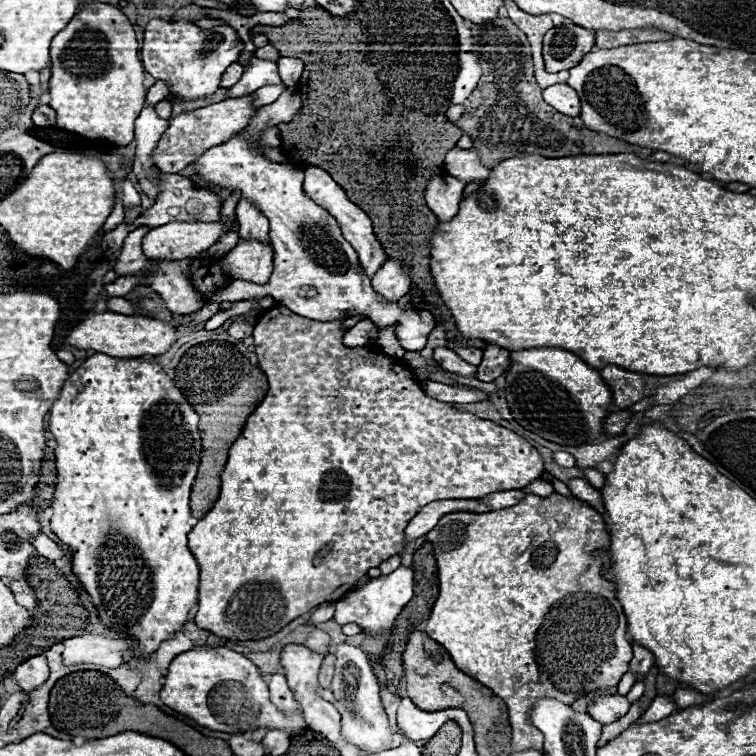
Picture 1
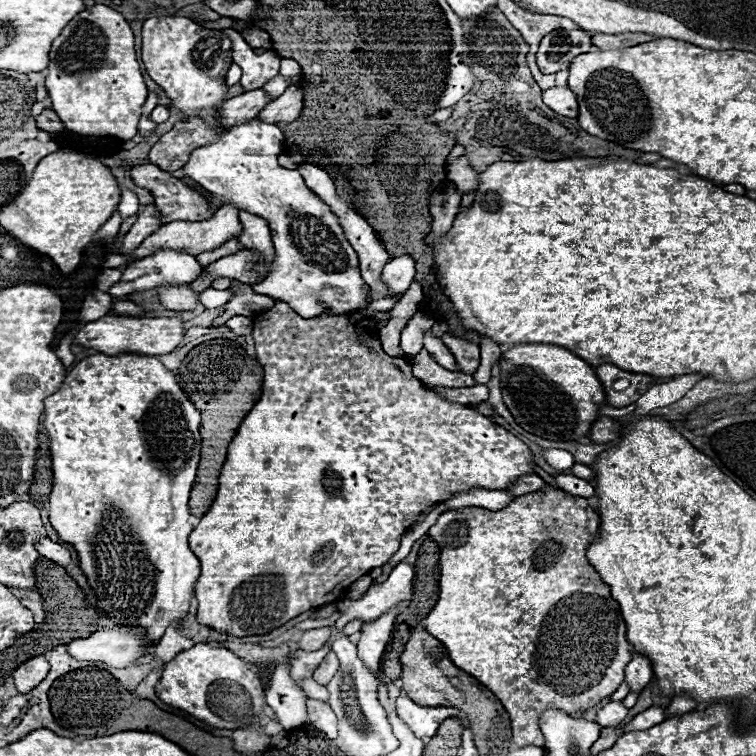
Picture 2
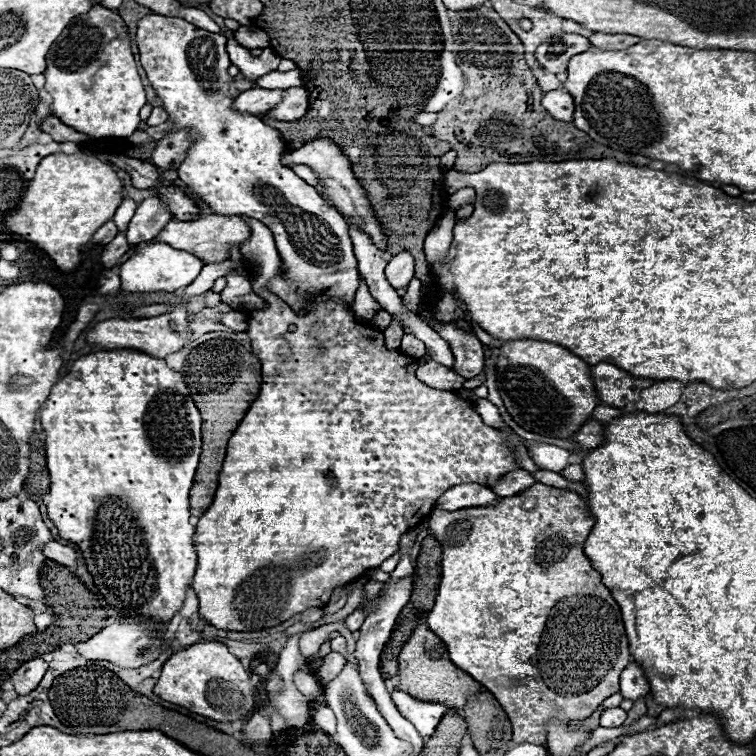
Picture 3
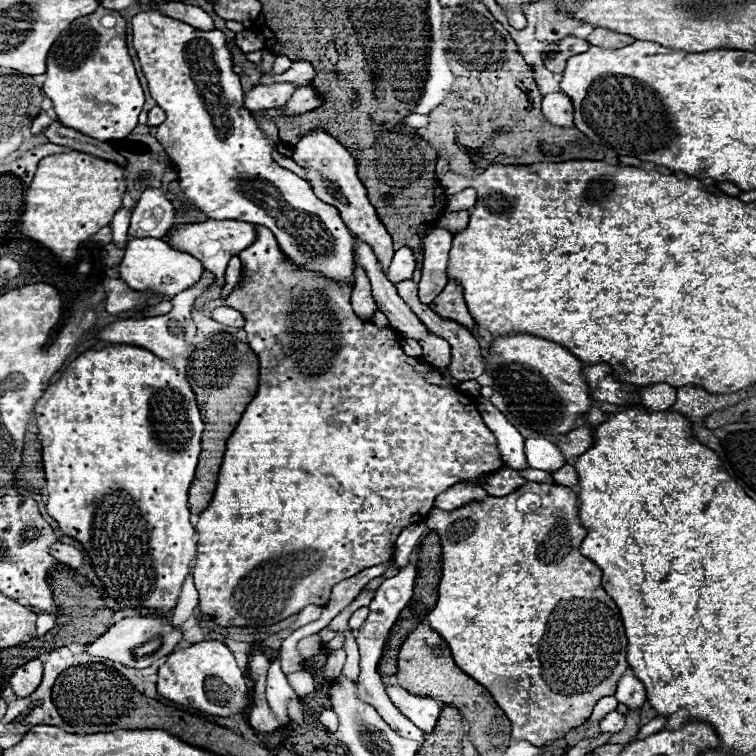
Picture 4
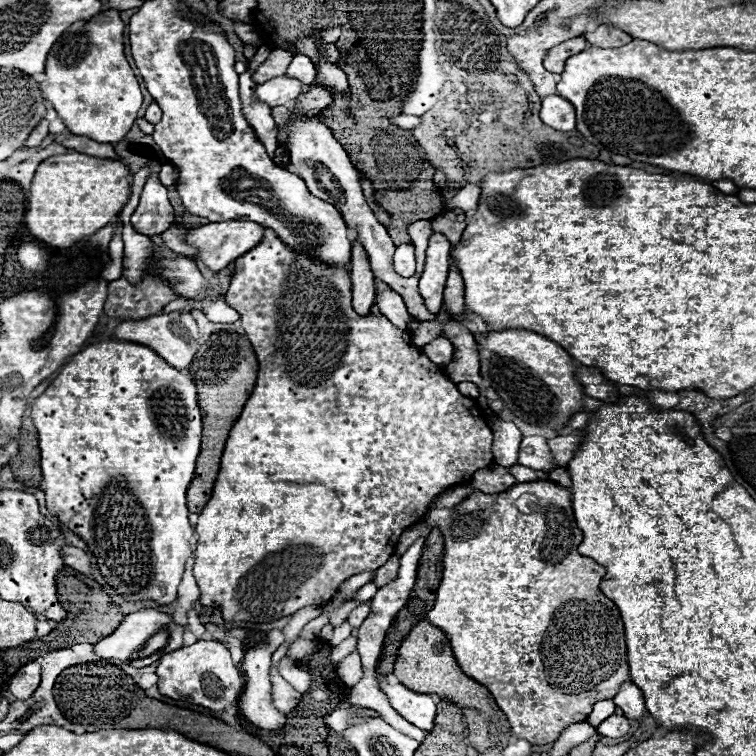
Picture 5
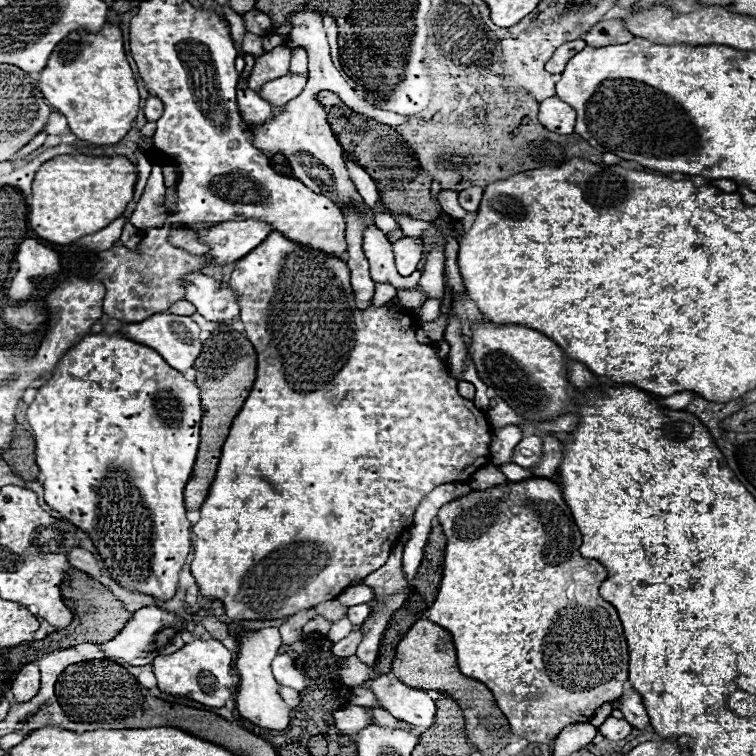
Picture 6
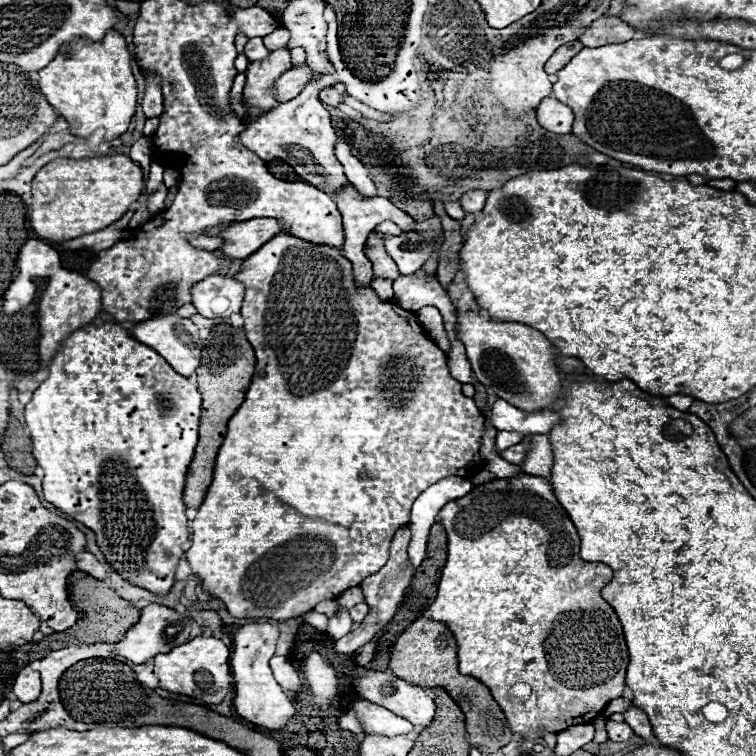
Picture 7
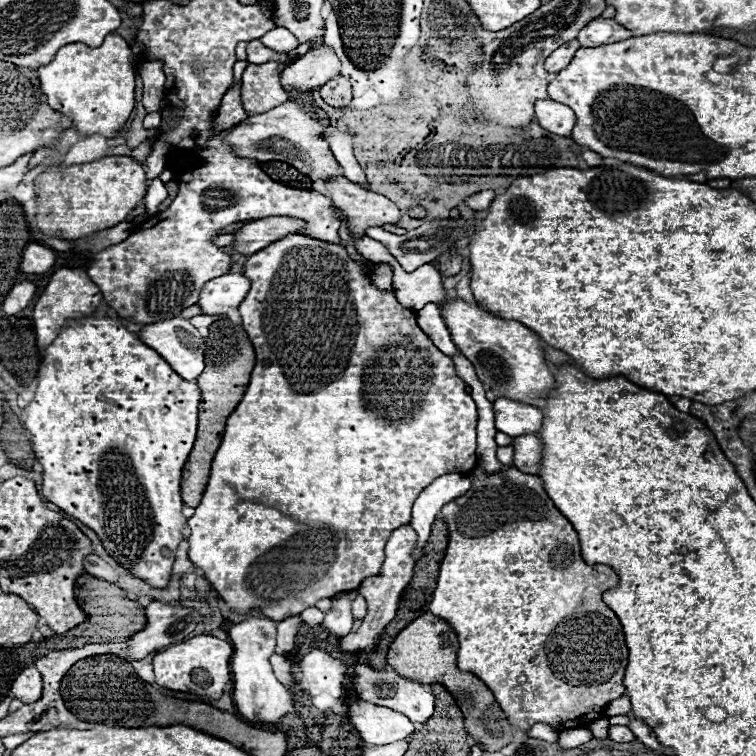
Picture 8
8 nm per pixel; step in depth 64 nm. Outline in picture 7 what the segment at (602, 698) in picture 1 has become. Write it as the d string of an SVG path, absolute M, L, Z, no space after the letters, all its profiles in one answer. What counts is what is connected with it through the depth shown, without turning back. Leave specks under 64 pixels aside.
M608 720L606 722L606 734L608 734L608 740L612 740L612 742L624 742L632 736L632 730L630 730L630 726L626 726L626 722Z

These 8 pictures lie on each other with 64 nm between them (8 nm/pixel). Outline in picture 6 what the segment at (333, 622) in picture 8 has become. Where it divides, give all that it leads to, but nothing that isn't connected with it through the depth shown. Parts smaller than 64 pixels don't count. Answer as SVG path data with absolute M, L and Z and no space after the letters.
M342 618L342 620L338 620L338 622L332 624L332 628L330 628L330 632L328 632L328 638L330 638L332 642L338 642L338 640L346 638L350 632L352 632L350 620L348 620L348 618Z

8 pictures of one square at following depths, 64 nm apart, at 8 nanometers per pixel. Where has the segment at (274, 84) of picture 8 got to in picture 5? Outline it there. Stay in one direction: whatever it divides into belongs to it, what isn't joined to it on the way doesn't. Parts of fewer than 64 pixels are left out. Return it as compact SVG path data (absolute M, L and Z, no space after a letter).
M276 48L276 50L270 52L270 56L266 58L266 62L254 72L252 78L254 78L256 84L262 84L262 82L266 82L270 78L284 76L286 70L288 70L288 66L290 66L290 62L292 62L292 54L286 52L286 50L282 50L282 48Z

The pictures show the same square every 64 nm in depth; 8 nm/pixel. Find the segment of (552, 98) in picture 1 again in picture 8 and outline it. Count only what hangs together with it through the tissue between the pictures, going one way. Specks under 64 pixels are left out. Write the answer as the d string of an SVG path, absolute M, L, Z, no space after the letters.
M546 98L546 100L538 100L534 110L536 110L536 122L544 130L550 130L552 134L558 136L570 136L576 116L568 106Z

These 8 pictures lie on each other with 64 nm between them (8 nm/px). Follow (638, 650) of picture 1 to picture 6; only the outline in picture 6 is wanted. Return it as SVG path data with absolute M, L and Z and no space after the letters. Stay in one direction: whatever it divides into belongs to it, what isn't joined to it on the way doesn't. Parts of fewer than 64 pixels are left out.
M626 688L624 694L618 698L618 702L620 702L620 710L622 710L626 722L630 722L634 728L640 728L640 730L648 726L648 714L646 714L646 708L642 706L642 700L636 690Z

